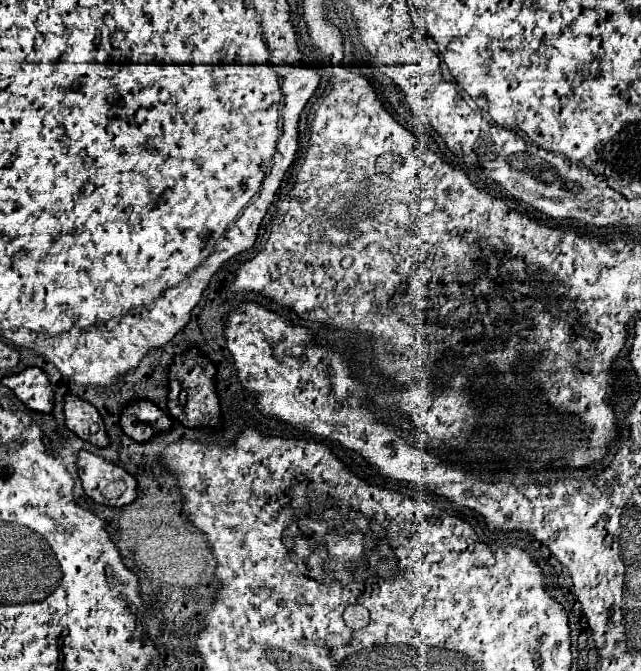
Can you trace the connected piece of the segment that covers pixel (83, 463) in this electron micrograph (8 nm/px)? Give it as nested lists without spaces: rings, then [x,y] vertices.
[[[85,450],[79,452],[77,466],[85,494],[97,504],[123,508],[137,498],[137,482],[125,468]]]

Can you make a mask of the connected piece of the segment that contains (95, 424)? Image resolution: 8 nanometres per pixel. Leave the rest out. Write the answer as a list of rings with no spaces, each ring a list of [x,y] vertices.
[[[71,394],[65,398],[65,424],[81,440],[87,440],[99,448],[109,444],[103,418],[99,416],[97,408]]]

